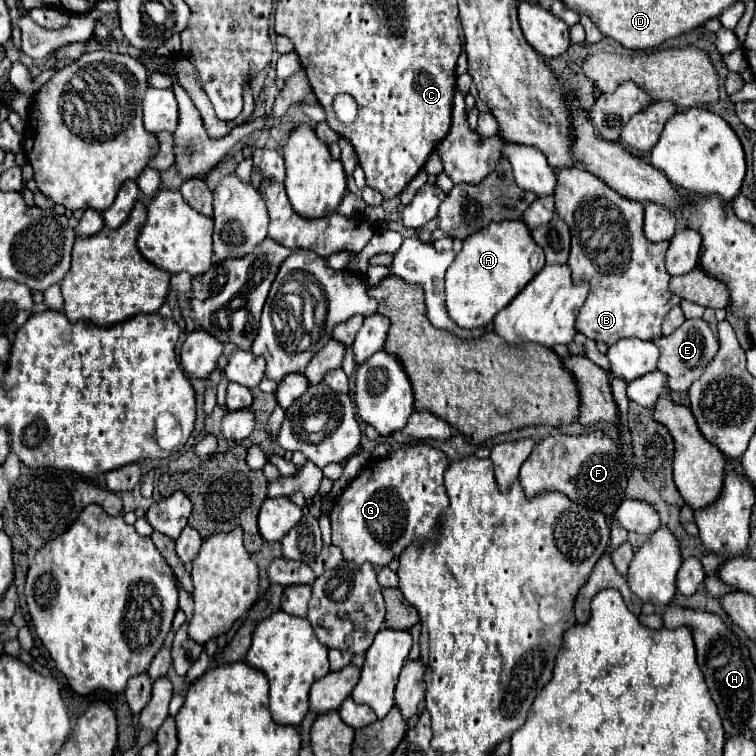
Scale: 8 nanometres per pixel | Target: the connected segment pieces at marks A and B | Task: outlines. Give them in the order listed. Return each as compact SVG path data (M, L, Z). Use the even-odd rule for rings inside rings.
M499 221L483 227L463 241L463 249L445 271L445 297L449 317L463 329L489 325L521 289L543 269L543 249L533 241L521 221Z
M561 169L557 173L555 209L571 229L571 255L567 265L573 277L589 277L589 295L575 327L593 341L617 343L623 337L649 341L661 335L663 317L681 297L669 291L671 275L665 271L667 243L649 243L643 233L641 203L607 187L585 169Z

